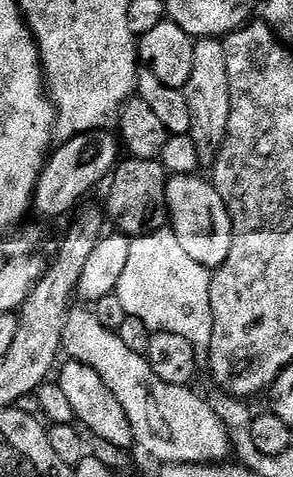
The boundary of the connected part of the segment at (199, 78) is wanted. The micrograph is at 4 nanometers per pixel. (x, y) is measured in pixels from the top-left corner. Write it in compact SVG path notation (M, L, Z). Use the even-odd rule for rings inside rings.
M198 38L193 43L195 64L191 64L191 80L186 84L185 99L191 108L191 137L195 152L199 152L202 167L212 167L217 160L217 153L227 136L227 124L231 120L231 88L227 84L227 52L224 41L220 38Z

